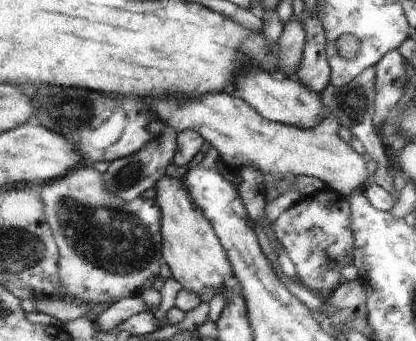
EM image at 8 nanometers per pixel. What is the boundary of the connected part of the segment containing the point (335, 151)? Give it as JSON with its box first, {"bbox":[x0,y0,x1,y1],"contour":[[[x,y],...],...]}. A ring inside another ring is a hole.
{"bbox":[142,92,372,196],"contour":[[[219,92],[207,94],[200,98],[189,100],[152,100],[142,99],[148,106],[151,106],[158,116],[166,123],[167,127],[173,128],[177,133],[183,130],[193,130],[203,136],[203,139],[210,147],[215,147],[220,153],[220,159],[231,170],[235,171],[248,163],[256,167],[262,175],[273,176],[277,181],[285,176],[311,176],[320,179],[331,190],[338,191],[348,196],[355,189],[364,190],[365,186],[372,182],[371,175],[367,172],[365,161],[361,154],[358,154],[339,136],[340,123],[337,118],[331,116],[321,120],[321,124],[311,129],[303,129],[299,126],[282,124],[269,121],[258,111],[255,111],[246,101],[231,93]]]}

